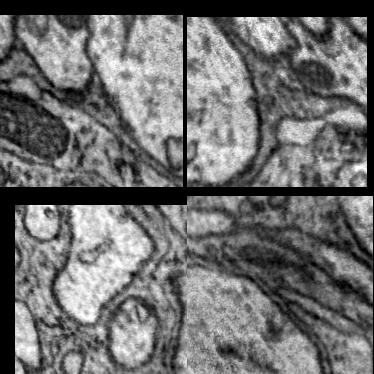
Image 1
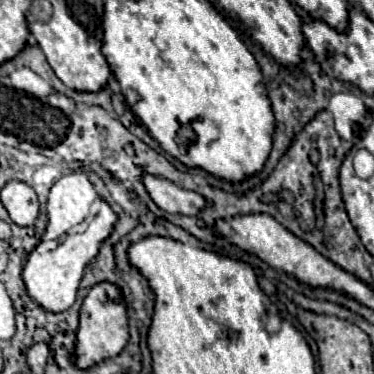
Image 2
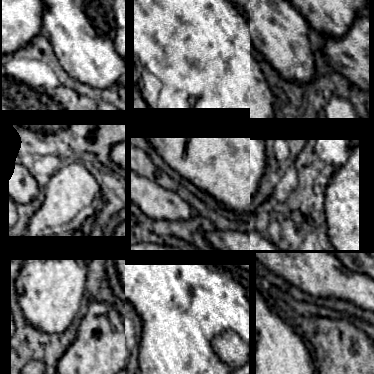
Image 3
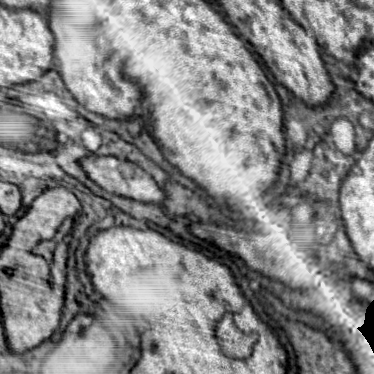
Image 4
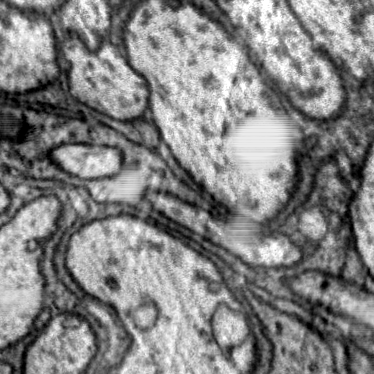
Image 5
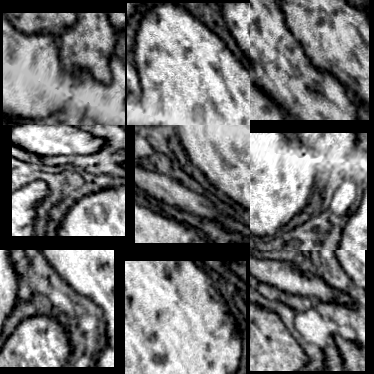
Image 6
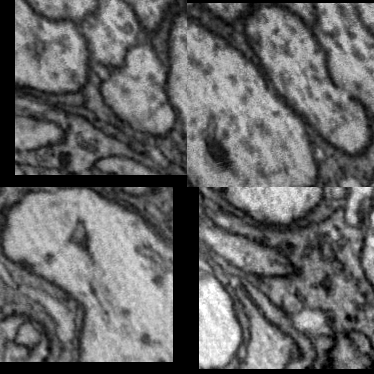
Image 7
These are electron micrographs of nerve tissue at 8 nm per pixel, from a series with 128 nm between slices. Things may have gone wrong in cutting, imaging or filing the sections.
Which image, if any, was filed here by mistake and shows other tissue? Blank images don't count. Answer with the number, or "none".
none

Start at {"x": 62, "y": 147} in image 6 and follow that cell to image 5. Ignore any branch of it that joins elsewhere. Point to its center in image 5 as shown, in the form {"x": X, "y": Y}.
{"x": 90, "y": 162}

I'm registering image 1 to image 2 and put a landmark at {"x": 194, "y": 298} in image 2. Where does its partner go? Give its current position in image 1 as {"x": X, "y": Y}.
{"x": 194, "y": 311}

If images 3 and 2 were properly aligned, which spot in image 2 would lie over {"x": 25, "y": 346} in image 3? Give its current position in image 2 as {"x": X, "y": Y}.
{"x": 15, "y": 336}

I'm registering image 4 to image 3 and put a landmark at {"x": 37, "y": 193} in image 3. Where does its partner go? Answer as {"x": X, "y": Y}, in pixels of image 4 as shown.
{"x": 32, "y": 209}

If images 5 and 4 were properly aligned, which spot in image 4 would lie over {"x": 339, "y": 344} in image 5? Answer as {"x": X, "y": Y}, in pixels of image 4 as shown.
{"x": 339, "y": 357}

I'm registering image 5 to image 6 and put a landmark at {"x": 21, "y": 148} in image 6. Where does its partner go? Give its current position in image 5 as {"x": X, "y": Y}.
{"x": 10, "y": 163}

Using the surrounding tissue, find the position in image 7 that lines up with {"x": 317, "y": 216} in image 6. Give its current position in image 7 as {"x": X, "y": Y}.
{"x": 334, "y": 198}

